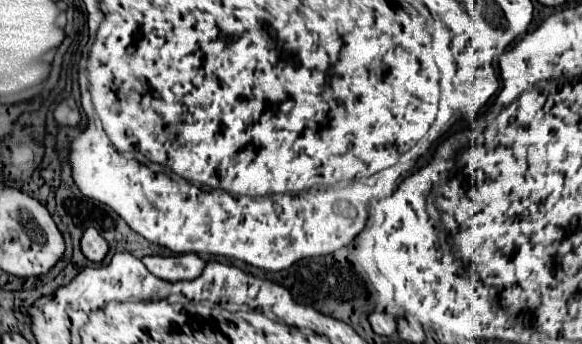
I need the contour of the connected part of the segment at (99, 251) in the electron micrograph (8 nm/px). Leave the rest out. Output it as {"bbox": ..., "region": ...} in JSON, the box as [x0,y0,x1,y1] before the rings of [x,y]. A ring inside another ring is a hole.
{"bbox":[81,229,109,261],"region":[[[87,229],[81,239],[81,253],[91,261],[103,261],[109,253],[109,243],[103,239],[103,235],[97,229]]]}

